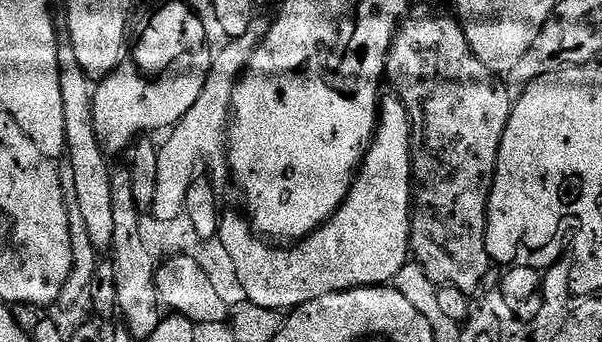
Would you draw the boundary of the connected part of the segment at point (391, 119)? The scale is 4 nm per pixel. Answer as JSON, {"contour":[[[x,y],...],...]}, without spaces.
{"contour":[[[394,93],[384,94],[379,104],[379,125],[375,137],[367,149],[363,166],[359,168],[351,191],[328,223],[318,231],[284,249],[272,245],[256,235],[250,222],[238,210],[231,211],[219,220],[217,243],[235,266],[239,287],[244,291],[246,302],[263,306],[280,313],[317,301],[317,297],[329,297],[329,293],[352,291],[358,287],[381,287],[390,284],[409,262],[411,249],[411,209],[413,206],[413,172],[411,169],[411,122],[405,105]]]}

